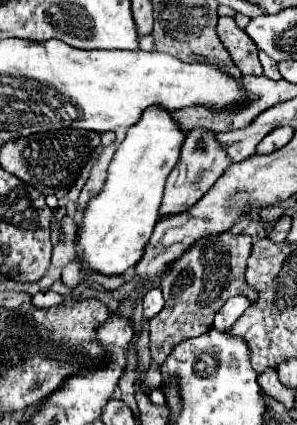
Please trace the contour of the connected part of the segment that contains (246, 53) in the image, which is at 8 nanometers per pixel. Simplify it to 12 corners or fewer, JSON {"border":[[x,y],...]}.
{"border":[[221,16],[217,34],[243,74],[263,74],[253,40]]}

